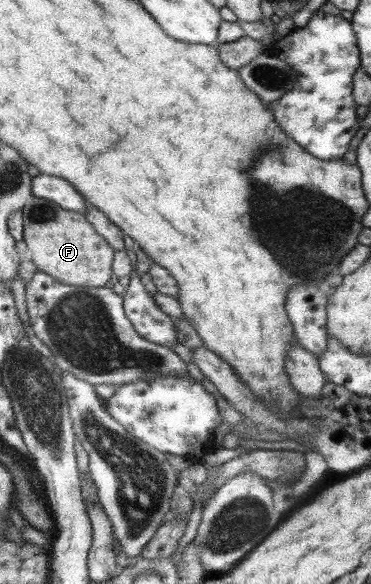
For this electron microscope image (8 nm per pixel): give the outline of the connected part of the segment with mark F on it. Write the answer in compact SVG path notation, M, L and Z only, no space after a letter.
M32 197L21 209L22 215L22 241L31 251L31 262L43 273L50 275L59 283L69 286L103 287L107 283L112 271L110 265L113 249L105 242L103 237L85 220L84 215L73 211L60 209L55 203L45 199Z

